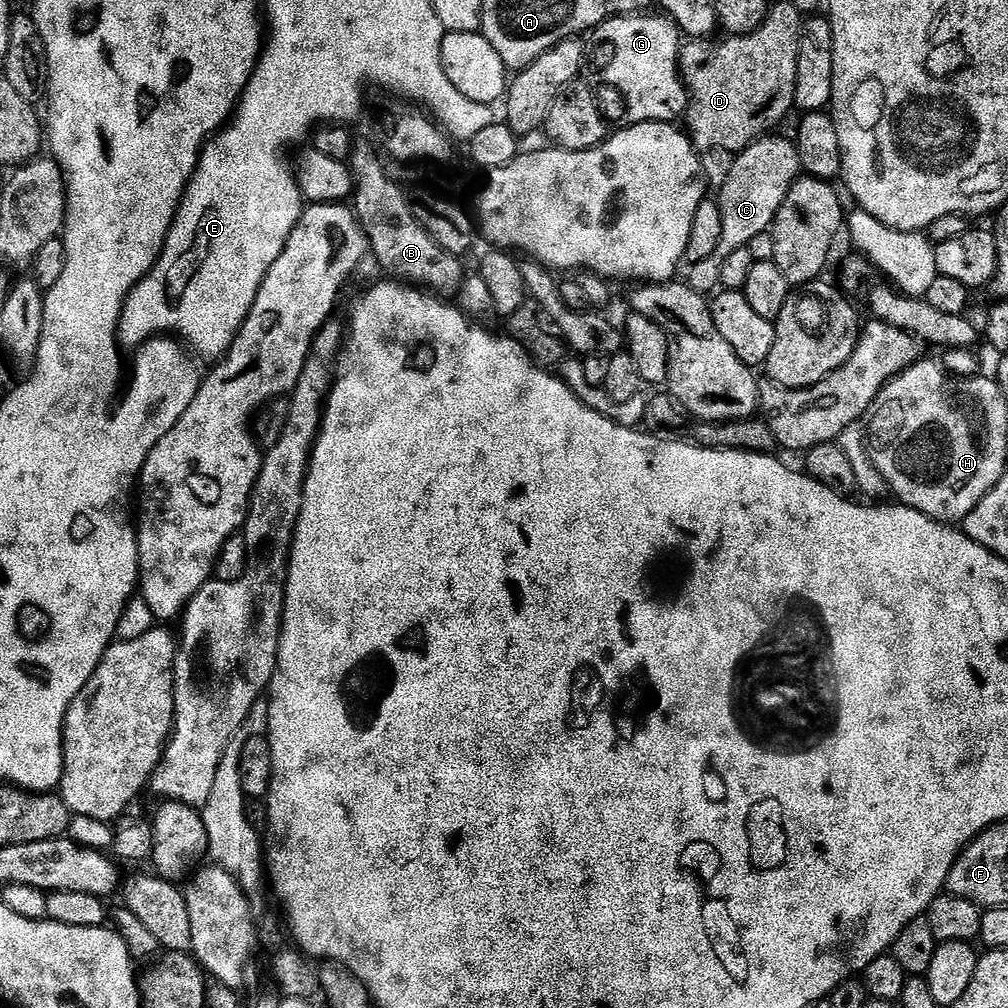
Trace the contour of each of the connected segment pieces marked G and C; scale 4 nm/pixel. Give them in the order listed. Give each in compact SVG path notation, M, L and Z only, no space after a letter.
M612 14L605 18L594 34L586 40L586 56L596 60L586 68L590 81L605 117L613 125L645 124L646 122L676 122L687 113L688 89L684 77L680 75L680 45L682 33L673 20L663 14Z
M776 135L761 137L733 159L735 161L718 195L718 206L722 213L721 241L710 258L706 262L691 265L686 276L686 282L695 292L706 296L719 287L723 262L734 251L747 247L752 238L771 229L786 194L795 180L799 179L801 159L798 158L795 143L789 137L786 139Z

